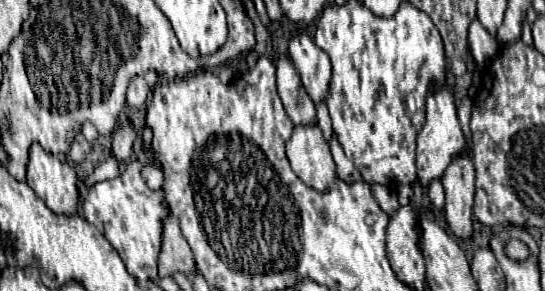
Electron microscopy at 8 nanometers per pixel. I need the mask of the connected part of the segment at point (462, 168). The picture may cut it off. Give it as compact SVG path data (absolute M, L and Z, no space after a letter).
M464 152L458 160L454 160L444 178L444 192L446 192L446 204L444 214L450 230L456 234L460 230L464 240L472 240L474 228L472 228L472 202L474 202L474 164L472 158L468 158L468 152Z

